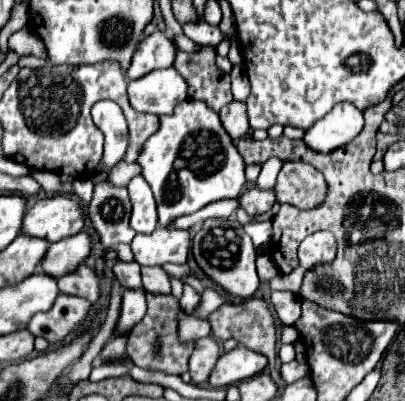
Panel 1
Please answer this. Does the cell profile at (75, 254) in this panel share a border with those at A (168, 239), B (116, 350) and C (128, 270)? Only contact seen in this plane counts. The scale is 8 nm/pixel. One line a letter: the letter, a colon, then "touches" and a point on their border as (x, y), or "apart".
A: apart
B: apart
C: apart

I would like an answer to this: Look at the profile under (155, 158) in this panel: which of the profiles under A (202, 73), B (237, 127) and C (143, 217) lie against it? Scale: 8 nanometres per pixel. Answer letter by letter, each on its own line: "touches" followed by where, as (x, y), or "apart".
A: touches (205, 103)
B: touches (224, 127)
C: touches (153, 197)

